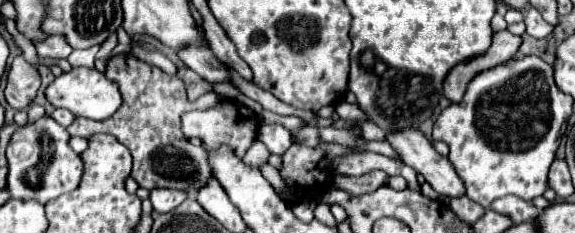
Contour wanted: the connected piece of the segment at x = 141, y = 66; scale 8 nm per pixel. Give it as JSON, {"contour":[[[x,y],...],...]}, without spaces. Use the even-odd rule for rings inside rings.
{"contour":[[[134,54],[112,56],[106,64],[106,78],[118,84],[122,94],[122,106],[110,120],[102,122],[72,122],[66,130],[70,136],[90,138],[92,134],[106,132],[116,136],[124,144],[132,158],[132,178],[146,190],[154,188],[176,188],[186,192],[196,192],[206,186],[214,174],[208,164],[208,152],[204,148],[192,146],[180,130],[180,116],[192,110],[192,104],[186,96],[184,82],[178,76],[168,76],[158,66],[138,60]]]}

